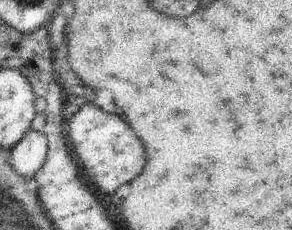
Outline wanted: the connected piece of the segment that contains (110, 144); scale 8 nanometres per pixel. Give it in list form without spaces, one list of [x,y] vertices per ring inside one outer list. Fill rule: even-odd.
[[[95,102],[85,105],[84,109],[68,123],[67,134],[76,158],[85,167],[90,184],[104,197],[114,195],[120,187],[131,184],[146,169],[146,145],[134,131],[134,127],[130,127],[120,115],[104,111]]]

